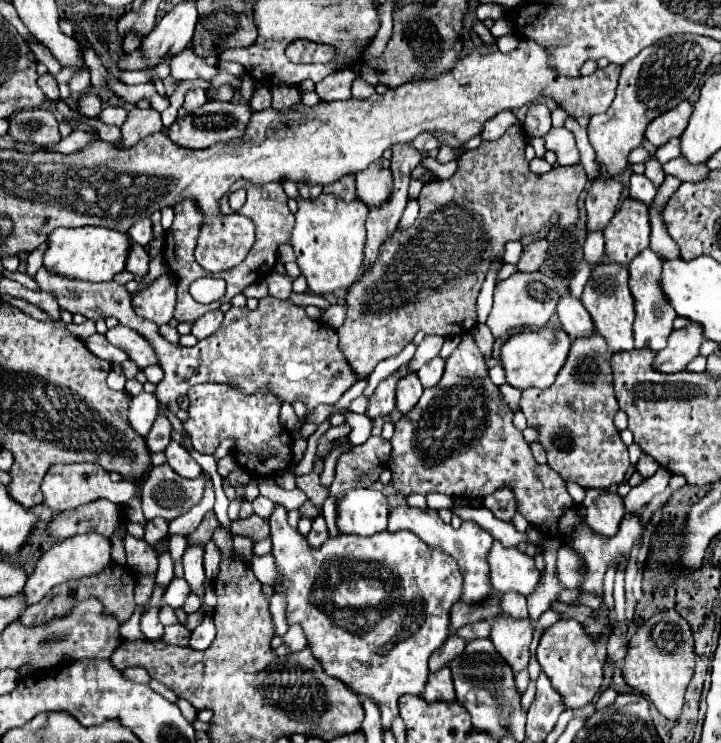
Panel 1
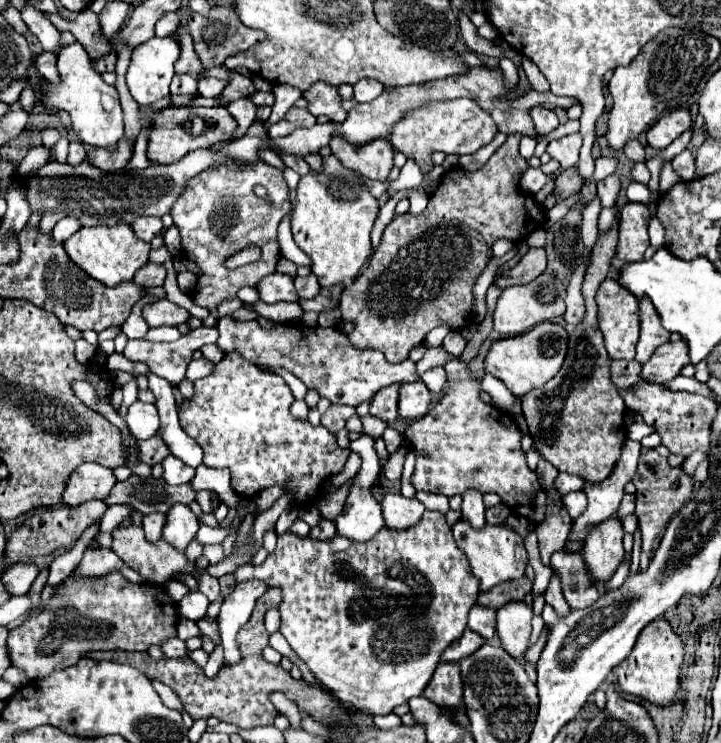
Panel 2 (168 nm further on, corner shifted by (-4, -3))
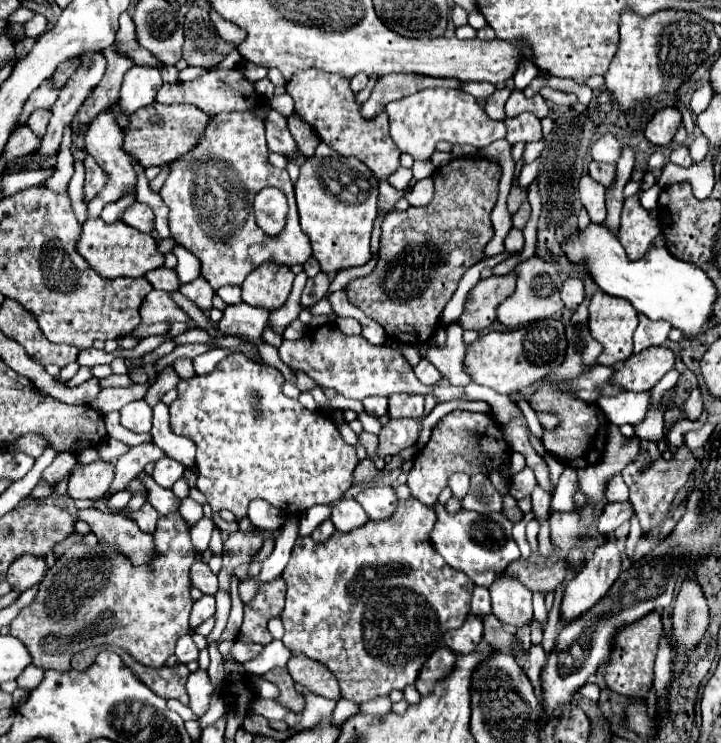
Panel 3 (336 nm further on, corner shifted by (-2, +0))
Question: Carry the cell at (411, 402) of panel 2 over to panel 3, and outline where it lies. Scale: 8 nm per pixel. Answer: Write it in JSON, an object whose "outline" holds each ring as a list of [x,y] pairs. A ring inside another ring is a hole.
{"outline":[[[395,393],[389,397],[389,417],[399,419],[399,417],[411,417],[417,419],[423,415],[423,395],[409,395],[409,393]]]}

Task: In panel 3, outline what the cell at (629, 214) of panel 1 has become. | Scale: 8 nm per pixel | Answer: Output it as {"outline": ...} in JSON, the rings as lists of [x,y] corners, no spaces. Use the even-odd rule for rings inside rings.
{"outline":[[[627,197],[621,213],[621,227],[617,233],[627,255],[631,259],[641,259],[659,233],[659,221],[649,217],[649,213],[641,207],[639,197]]]}

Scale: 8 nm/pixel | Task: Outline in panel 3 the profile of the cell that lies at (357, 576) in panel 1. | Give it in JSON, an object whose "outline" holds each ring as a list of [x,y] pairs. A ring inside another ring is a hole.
{"outline":[[[411,497],[407,501],[401,501],[395,515],[385,519],[385,521],[369,521],[365,527],[355,529],[353,533],[337,533],[335,531],[333,537],[329,537],[325,543],[317,543],[311,537],[299,537],[295,541],[289,565],[285,567],[285,573],[281,575],[287,583],[287,603],[285,603],[285,609],[281,613],[281,619],[283,619],[283,625],[285,625],[283,643],[287,645],[287,649],[291,653],[305,653],[307,657],[323,663],[337,677],[339,687],[341,687],[341,697],[361,705],[361,703],[371,701],[375,697],[389,695],[393,689],[403,691],[407,685],[415,685],[417,673],[421,671],[421,665],[429,659],[429,653],[433,653],[433,649],[439,649],[443,645],[443,641],[441,641],[443,635],[449,629],[461,627],[465,623],[465,617],[469,615],[471,591],[473,591],[475,585],[469,581],[469,595],[467,595],[465,573],[445,565],[445,559],[437,553],[437,549],[433,549],[433,543],[429,543],[429,531],[433,531],[435,523],[437,523],[437,513],[433,513],[433,507],[421,505],[417,499]]]}

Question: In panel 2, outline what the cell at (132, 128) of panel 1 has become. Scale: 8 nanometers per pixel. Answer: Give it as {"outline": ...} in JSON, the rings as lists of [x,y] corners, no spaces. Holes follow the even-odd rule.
{"outline":[[[123,138],[123,144],[119,144],[119,152],[107,152],[103,148],[87,148],[87,162],[95,168],[101,168],[103,172],[117,172],[127,166],[131,160],[133,146]]]}

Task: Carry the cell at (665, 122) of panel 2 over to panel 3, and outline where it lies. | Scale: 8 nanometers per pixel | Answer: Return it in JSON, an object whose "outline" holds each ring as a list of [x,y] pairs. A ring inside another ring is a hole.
{"outline":[[[663,107],[645,125],[645,131],[643,131],[645,139],[653,145],[665,147],[671,143],[677,129],[681,127],[681,123],[683,123],[683,119],[681,119],[681,111],[677,107]]]}

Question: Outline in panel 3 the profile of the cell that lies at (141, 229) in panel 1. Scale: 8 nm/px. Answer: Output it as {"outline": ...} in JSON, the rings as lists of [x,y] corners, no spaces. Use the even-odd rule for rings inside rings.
{"outline":[[[135,201],[135,203],[123,213],[121,219],[123,219],[123,223],[127,223],[127,225],[143,231],[143,233],[151,233],[151,231],[155,229],[155,215],[153,215],[151,207],[145,205],[145,203],[139,203],[139,201]]]}

